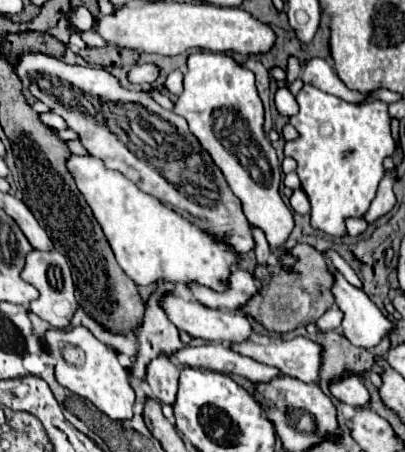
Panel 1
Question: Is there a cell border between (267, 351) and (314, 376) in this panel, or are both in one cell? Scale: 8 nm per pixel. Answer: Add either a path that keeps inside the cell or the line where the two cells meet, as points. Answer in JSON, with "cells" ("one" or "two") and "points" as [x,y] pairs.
{"cells":"one","points":[[295,358]]}

